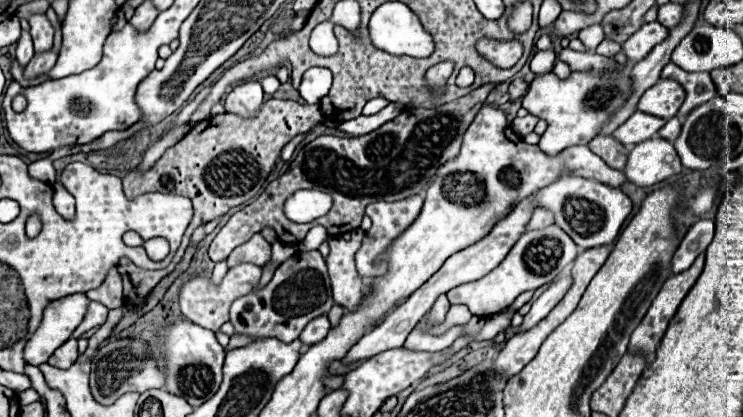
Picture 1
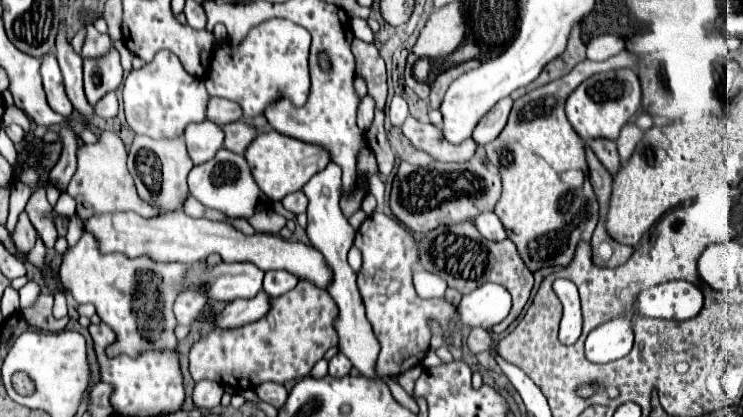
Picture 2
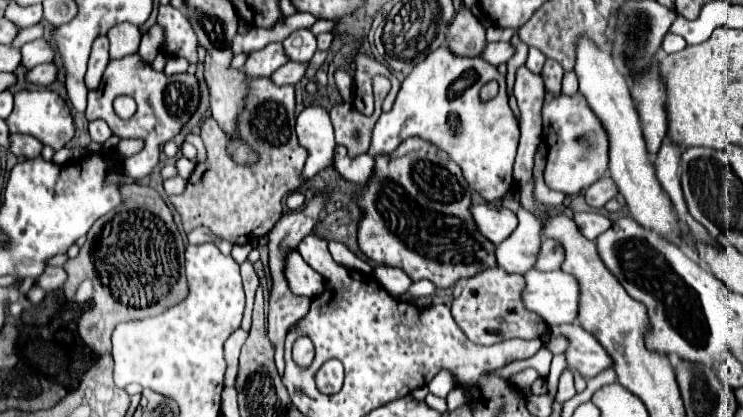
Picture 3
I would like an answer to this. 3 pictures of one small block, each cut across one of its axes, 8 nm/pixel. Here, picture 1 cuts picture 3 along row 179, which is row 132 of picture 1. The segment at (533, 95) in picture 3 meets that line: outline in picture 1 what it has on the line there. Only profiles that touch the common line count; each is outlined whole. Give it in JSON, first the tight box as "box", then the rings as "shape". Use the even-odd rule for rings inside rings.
{"box":[511,114,538,137],"shape":[[[528,114],[528,116],[525,117],[516,117],[511,122],[511,128],[514,133],[523,137],[526,136],[526,134],[530,134],[530,132],[534,130],[536,122],[538,122],[538,118],[536,118],[536,116],[532,116],[532,114]]]}

